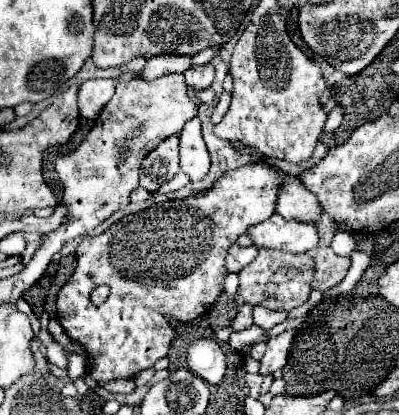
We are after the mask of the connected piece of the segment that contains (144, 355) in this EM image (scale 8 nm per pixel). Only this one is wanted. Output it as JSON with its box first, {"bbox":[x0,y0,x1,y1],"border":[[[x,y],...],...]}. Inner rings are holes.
{"bbox":[56,163,282,381],"border":[[[250,163],[224,173],[202,193],[126,215],[102,235],[84,237],[80,241],[76,271],[58,291],[56,313],[66,335],[92,353],[94,371],[88,375],[94,381],[130,379],[166,357],[170,343],[176,337],[176,327],[172,323],[190,323],[220,299],[224,279],[228,275],[224,257],[230,245],[252,225],[266,221],[274,213],[280,185],[282,177],[268,165]],[[98,285],[110,287],[110,295],[102,305],[94,305],[90,301],[90,295]]]}

